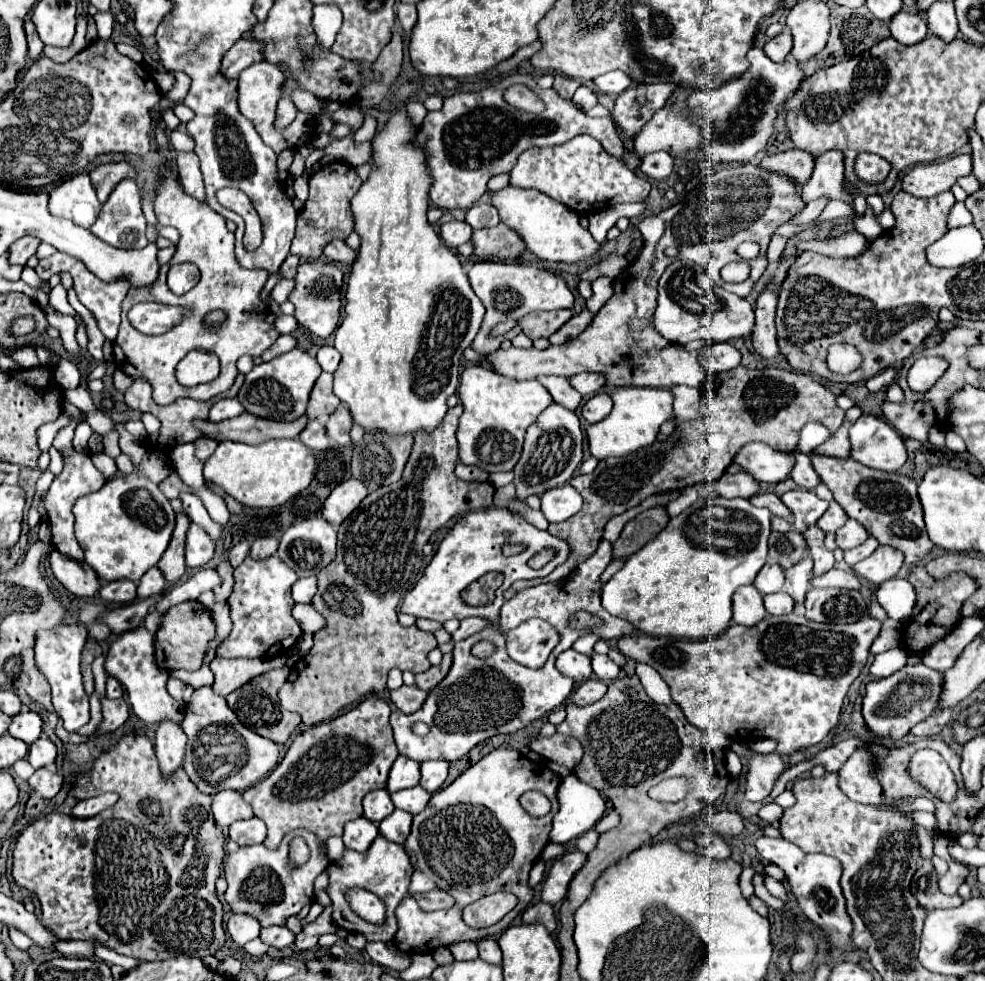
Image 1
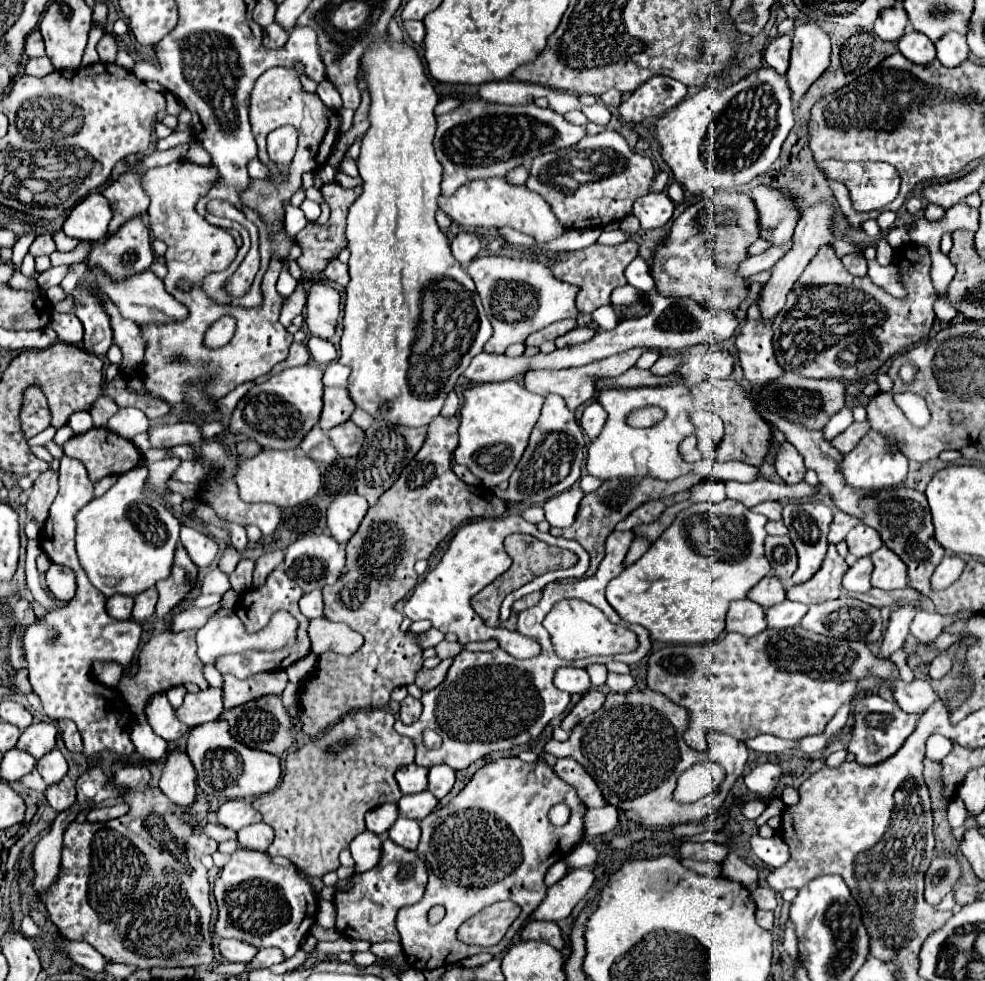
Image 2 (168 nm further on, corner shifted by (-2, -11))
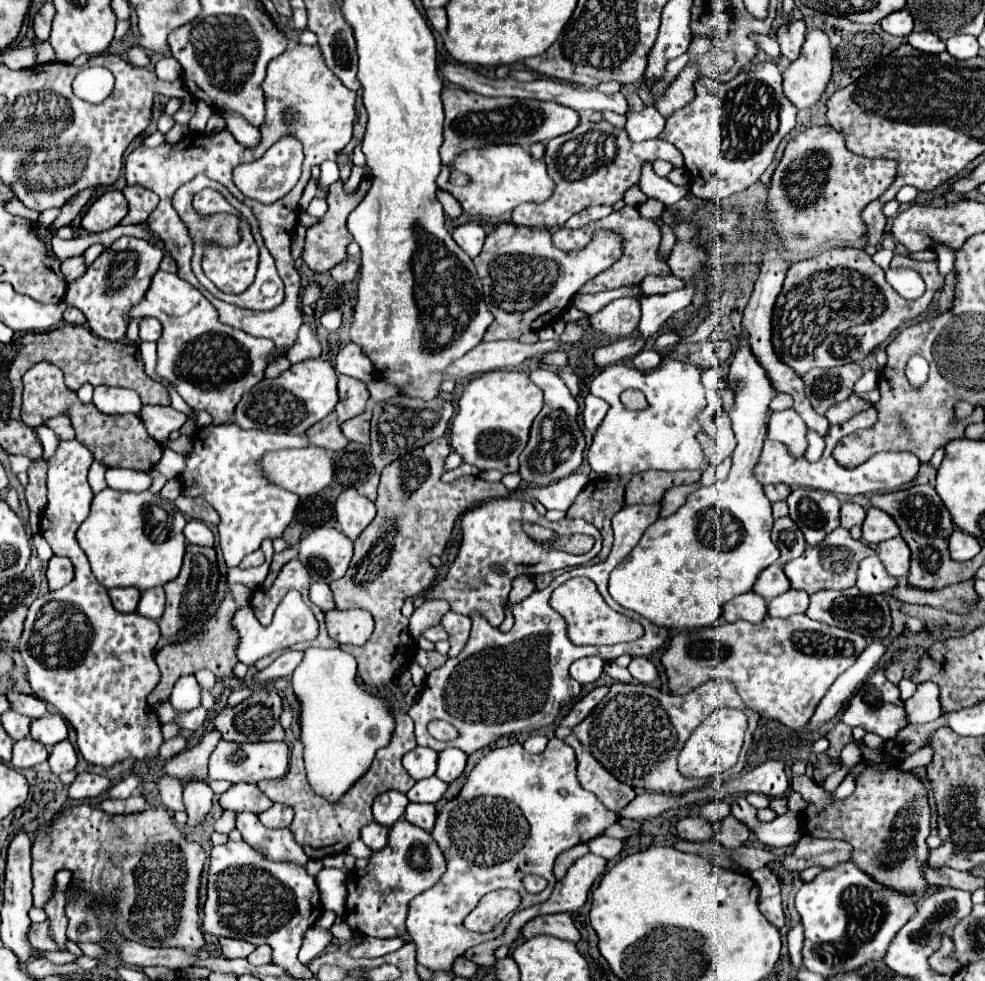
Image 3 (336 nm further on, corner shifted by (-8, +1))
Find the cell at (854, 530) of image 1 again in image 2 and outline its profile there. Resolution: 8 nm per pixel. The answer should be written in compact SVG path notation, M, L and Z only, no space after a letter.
M858 524L854 526L848 536L846 536L846 544L848 544L848 550L850 554L854 554L856 558L862 558L862 556L870 556L874 550L878 550L884 542L880 538L880 534L866 526L866 524Z

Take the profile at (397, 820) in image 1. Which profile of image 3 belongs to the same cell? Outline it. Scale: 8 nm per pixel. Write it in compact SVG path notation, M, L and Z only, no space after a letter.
M410 802L406 806L404 818L410 824L414 824L414 826L430 832L432 826L434 826L434 820L436 820L436 808L432 804L414 804L414 802Z

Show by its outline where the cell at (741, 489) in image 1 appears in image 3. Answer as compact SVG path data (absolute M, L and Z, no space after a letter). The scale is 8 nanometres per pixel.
M864 410L856 416L852 416L848 422L844 422L842 426L832 426L830 432L826 434L826 450L824 456L818 462L806 462L806 458L792 458L786 450L784 444L780 442L772 442L772 440L764 440L764 448L762 454L758 458L758 464L754 468L754 478L764 486L764 484L788 484L788 486L806 486L806 488L816 488L816 490L824 490L824 492L840 492L840 494L868 494L868 492L892 492L894 488L914 480L920 460L912 454L912 452L884 452L882 456L872 456L868 462L864 462L862 466L856 466L852 470L844 470L844 466L840 466L834 458L832 458L832 450L836 448L836 442L856 430L862 428L872 428L876 424L878 416L876 410Z

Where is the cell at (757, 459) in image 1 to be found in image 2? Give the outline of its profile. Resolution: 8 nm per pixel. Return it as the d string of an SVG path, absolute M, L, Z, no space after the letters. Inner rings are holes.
M670 384L670 386L654 386L654 388L606 388L598 392L596 400L608 412L606 424L602 434L588 446L586 458L586 472L600 480L610 478L632 478L632 476L650 476L664 482L676 480L684 474L700 474L704 478L718 478L718 480L740 480L750 482L758 476L758 468L744 464L744 462L726 462L718 464L712 460L698 460L696 464L688 464L682 460L678 446L684 438L692 436L694 424L690 416L694 412L694 398L686 384ZM644 406L658 406L666 412L664 420L650 428L632 428L626 422L628 412L644 408ZM732 464L732 466L728 466Z

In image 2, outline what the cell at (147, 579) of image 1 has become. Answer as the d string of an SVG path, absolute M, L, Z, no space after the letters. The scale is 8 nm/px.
M146 590L146 592L138 594L138 596L136 596L136 604L134 604L134 614L132 614L132 618L134 618L136 622L148 620L148 618L154 614L156 602L158 602L158 592L156 592L156 590Z

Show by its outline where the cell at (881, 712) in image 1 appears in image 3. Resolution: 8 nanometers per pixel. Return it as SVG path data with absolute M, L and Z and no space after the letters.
M878 668L874 674L870 674L866 678L866 682L862 684L862 688L856 692L856 696L850 700L850 706L844 710L842 714L842 722L848 724L850 728L862 726L866 732L874 732L878 734L882 740L890 740L896 738L896 734L908 726L908 716L904 710L904 702L900 698L900 690L898 686L894 686L892 682L886 680L884 670Z

